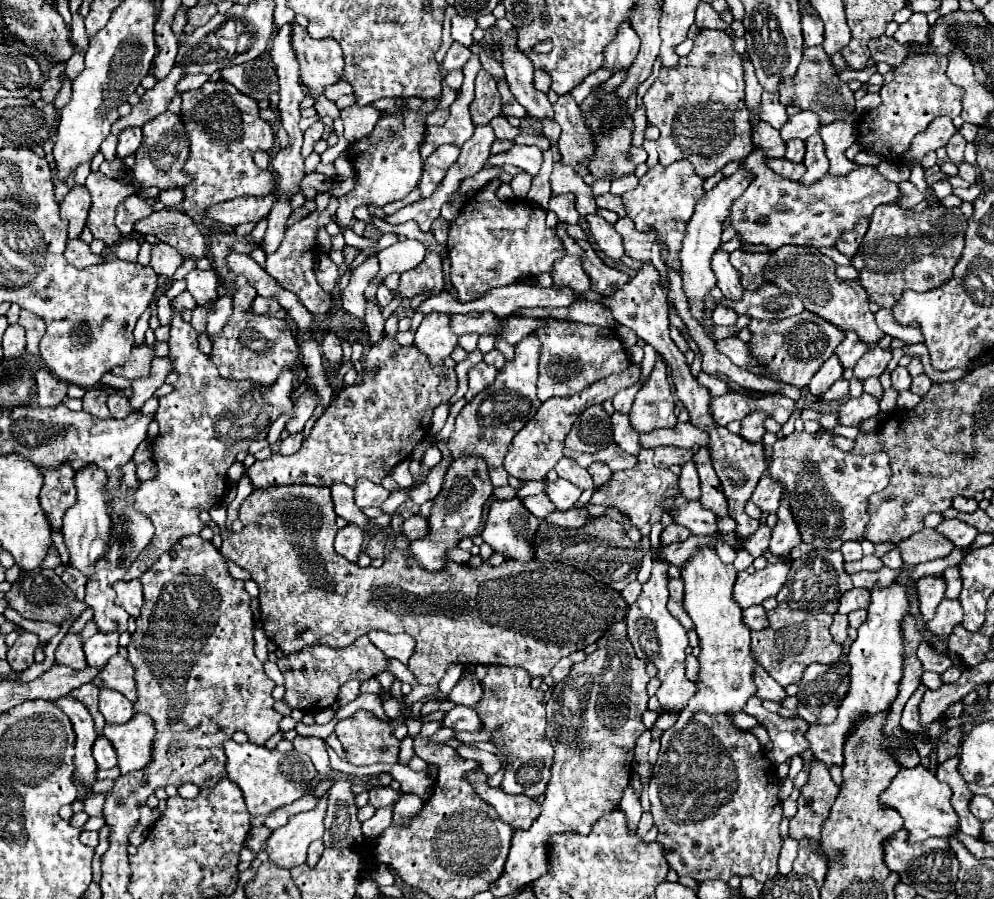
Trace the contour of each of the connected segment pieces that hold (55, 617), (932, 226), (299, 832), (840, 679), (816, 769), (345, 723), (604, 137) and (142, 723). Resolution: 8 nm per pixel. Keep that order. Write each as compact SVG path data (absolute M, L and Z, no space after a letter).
M36 568L36 572L20 572L18 580L12 584L12 588L6 592L8 608L16 610L22 618L30 620L44 620L52 624L62 624L66 618L78 618L82 610L86 610L84 602L78 602L74 592L56 576L54 570L42 570Z
M896 204L878 206L870 218L870 228L860 242L860 248L852 256L852 266L860 272L858 282L866 290L868 300L876 302L882 308L892 308L900 300L904 290L928 292L950 280L952 270L960 260L960 252L964 250L966 226L966 216L960 212L960 208L944 208L940 204L938 208L926 206L922 212L912 212Z
M328 796L322 798L316 808L290 816L286 826L274 830L268 840L270 860L280 864L282 868L294 868L304 864L308 846L314 840L320 840L324 834L326 806Z
M848 662L812 664L798 682L798 714L808 724L830 724L836 718L836 704L848 692Z
M812 760L808 782L800 790L798 814L790 820L790 832L788 832L790 838L800 840L810 836L818 842L820 828L828 818L830 806L836 796L838 796L838 786L830 778L824 764L816 764L816 760Z
M360 710L356 716L340 720L336 736L352 766L366 764L396 764L400 742L390 732L388 722L380 722L374 714Z
M600 86L592 88L590 96L582 100L580 110L584 114L584 120L588 122L588 128L592 132L594 144L596 144L594 156L590 158L590 164L588 164L590 174L596 180L608 180L608 182L612 182L616 178L622 178L622 176L628 176L628 174L634 174L636 164L632 164L628 160L632 132L634 132L634 122L632 122L632 116L628 112L626 102L616 96L616 90L604 92L604 90L600 90Z
M134 714L126 724L108 724L102 730L102 736L110 740L116 748L118 768L122 774L136 772L152 760L152 720L146 714Z

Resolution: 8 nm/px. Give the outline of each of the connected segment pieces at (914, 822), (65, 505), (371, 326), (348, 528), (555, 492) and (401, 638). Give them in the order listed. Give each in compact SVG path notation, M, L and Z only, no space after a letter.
M918 764L916 768L902 768L898 772L890 788L880 794L880 804L882 808L892 808L902 816L902 828L908 832L908 842L914 844L930 836L946 838L948 832L954 832L958 828L958 816L950 804L950 798L952 790L948 788L948 784L936 780L934 774L930 774L922 764Z
M62 464L56 470L40 468L44 476L44 486L40 490L42 510L54 530L62 528L64 512L76 502L74 488L74 468L70 464Z
M366 302L366 324L368 324L370 344L376 344L384 336L384 318L376 302Z
M346 524L342 530L338 530L336 534L336 542L334 542L334 550L344 556L350 562L358 560L360 548L362 548L362 540L364 540L364 532L360 526L356 524Z
M558 478L556 482L548 482L548 480L546 480L546 490L544 490L544 494L548 494L548 498L554 502L554 506L556 506L558 510L568 510L568 508L572 508L574 502L580 498L582 490L580 490L576 484Z
M374 630L374 632L368 634L368 638L388 658L396 658L402 664L408 664L410 656L414 652L414 640L408 634L386 634L386 632Z

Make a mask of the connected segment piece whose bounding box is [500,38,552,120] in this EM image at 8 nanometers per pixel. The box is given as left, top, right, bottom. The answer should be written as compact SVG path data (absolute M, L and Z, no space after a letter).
M502 38L500 50L502 68L506 72L506 80L514 98L526 108L530 116L536 116L538 120L552 116L552 104L544 92L538 92L534 88L534 66L528 56L516 48L516 38Z

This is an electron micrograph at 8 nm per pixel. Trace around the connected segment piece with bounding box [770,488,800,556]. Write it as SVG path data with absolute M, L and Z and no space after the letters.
M786 488L780 498L776 516L778 516L778 524L772 528L770 552L776 556L788 556L790 550L800 542L800 532L798 532L798 524L796 524L792 512L790 512L790 500L788 500Z

